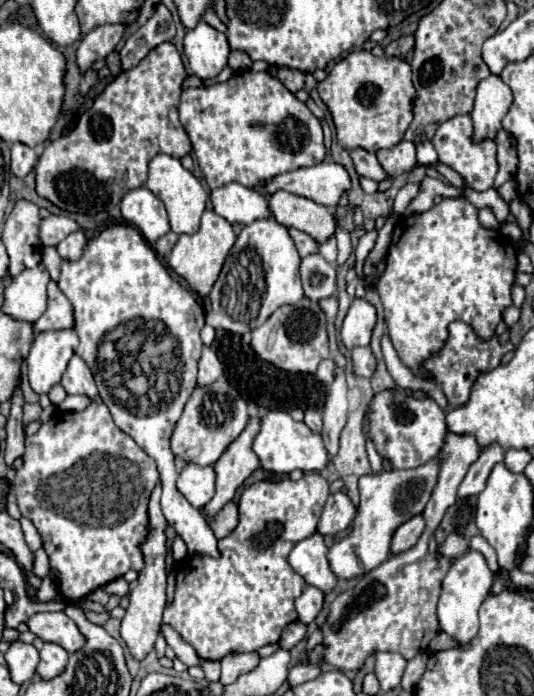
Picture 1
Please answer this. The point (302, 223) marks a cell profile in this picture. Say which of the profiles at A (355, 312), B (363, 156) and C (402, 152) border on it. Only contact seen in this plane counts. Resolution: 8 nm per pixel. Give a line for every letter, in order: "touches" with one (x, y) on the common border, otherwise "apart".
A: apart
B: apart
C: apart

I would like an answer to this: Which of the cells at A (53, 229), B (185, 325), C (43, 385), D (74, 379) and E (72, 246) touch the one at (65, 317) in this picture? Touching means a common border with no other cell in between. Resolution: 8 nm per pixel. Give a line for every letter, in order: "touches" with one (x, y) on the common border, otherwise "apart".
A: apart
B: touches (69, 301)
C: touches (54, 329)
D: apart
E: apart

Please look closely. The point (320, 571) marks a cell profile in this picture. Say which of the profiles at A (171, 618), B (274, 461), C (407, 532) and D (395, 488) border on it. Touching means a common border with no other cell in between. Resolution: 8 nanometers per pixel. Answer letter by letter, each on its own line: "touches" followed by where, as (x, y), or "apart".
A: touches (289, 562)
B: apart
C: apart
D: touches (329, 565)

